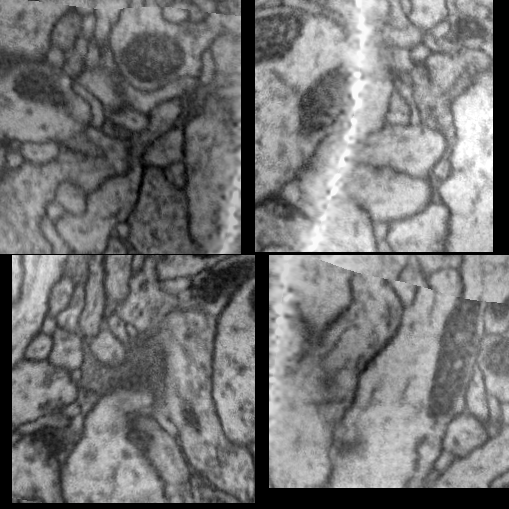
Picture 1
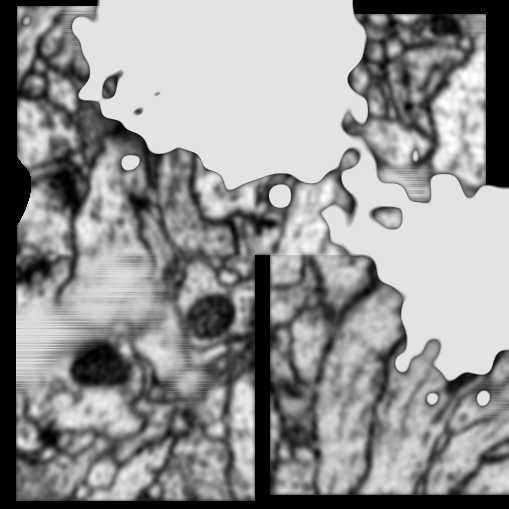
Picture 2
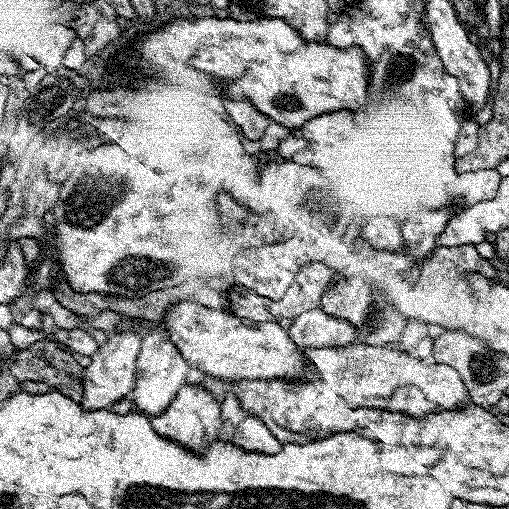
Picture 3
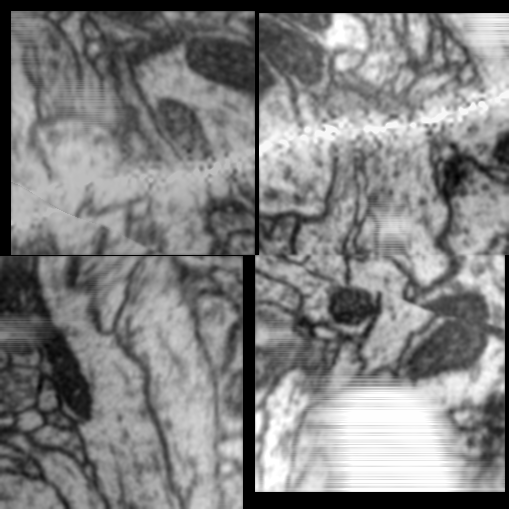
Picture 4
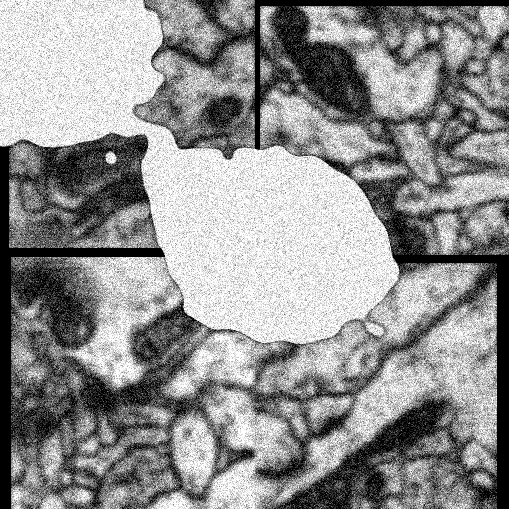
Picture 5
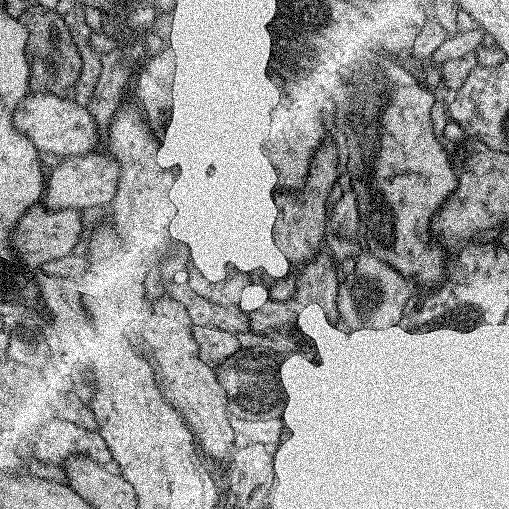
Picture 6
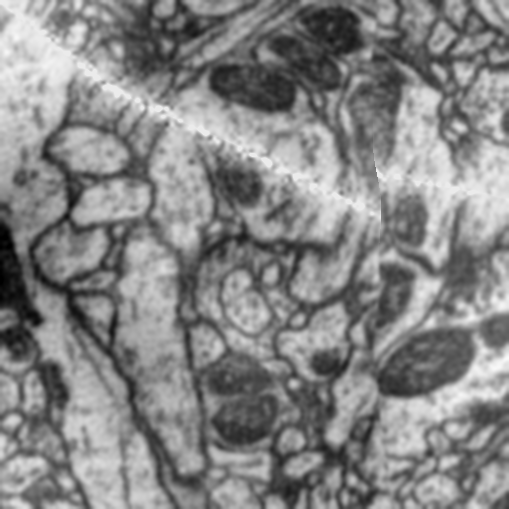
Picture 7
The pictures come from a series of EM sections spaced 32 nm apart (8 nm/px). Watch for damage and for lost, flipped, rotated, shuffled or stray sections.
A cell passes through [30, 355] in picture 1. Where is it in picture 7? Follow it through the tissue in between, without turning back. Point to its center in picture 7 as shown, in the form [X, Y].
[497, 56]

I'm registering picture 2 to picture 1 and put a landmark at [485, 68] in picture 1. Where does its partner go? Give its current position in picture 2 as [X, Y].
[462, 66]

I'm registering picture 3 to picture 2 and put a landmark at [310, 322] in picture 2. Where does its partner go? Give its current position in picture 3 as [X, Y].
[308, 326]

